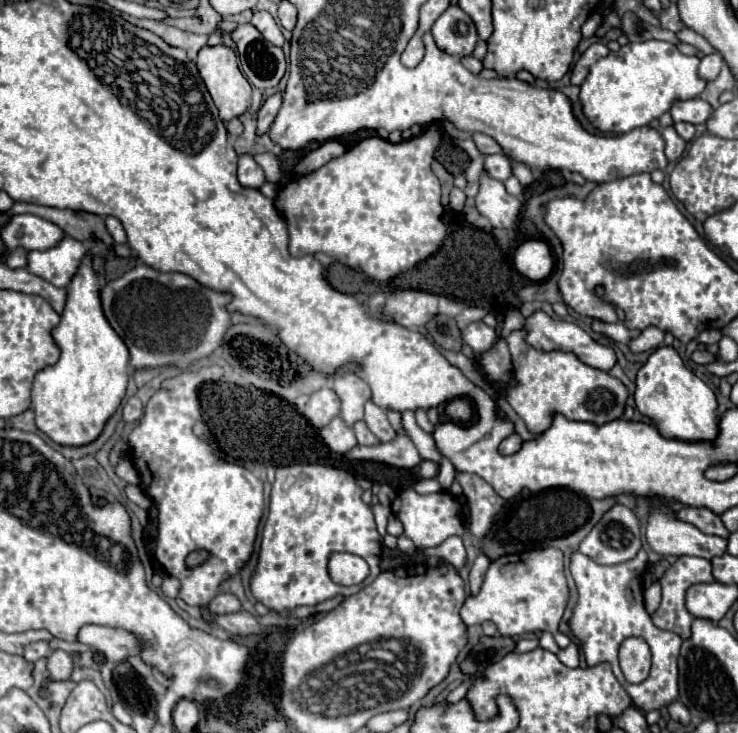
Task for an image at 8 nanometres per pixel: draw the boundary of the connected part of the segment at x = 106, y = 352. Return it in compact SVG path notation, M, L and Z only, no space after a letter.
M92 236L90 252L82 258L78 272L66 288L66 306L60 314L60 322L50 332L60 348L60 358L34 376L32 408L36 426L56 444L64 446L82 446L96 440L106 420L120 406L128 386L130 354L104 316L100 300L102 276L92 268L92 260L102 258L106 250L106 244Z

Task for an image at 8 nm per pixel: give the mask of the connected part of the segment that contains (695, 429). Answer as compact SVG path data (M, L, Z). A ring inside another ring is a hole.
M660 346L652 352L652 358L648 358L648 362L638 370L636 376L636 408L640 410L642 416L650 418L652 424L660 430L660 434L664 438L672 438L672 440L684 440L684 442L714 442L718 438L718 424L720 424L720 416L716 412L718 402L714 392L710 390L708 384L704 384L702 380L698 380L682 362L682 358L678 356L678 352L672 346Z

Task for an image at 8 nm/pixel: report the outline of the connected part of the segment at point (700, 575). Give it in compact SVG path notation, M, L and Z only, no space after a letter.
M682 556L662 576L662 602L652 614L652 622L662 628L676 632L680 638L688 638L692 616L684 606L684 594L692 584L712 582L712 564L706 558Z

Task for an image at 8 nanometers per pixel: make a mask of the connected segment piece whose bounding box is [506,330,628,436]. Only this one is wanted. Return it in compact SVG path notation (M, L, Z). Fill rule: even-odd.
M516 330L508 336L508 348L512 354L516 386L506 392L508 404L524 420L530 434L540 436L552 424L554 414L562 414L568 420L606 424L622 418L628 390L626 386L604 370L586 366L570 352L538 352L524 342L524 330Z

